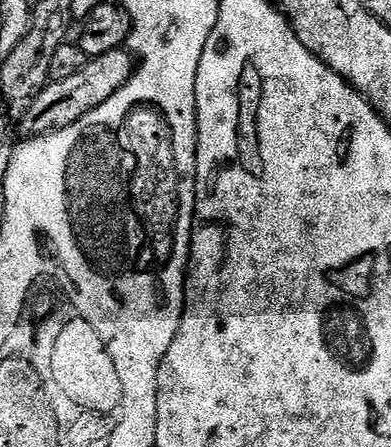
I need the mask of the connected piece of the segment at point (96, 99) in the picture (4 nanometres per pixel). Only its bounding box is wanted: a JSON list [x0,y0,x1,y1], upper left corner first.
[17,47,136,137]

